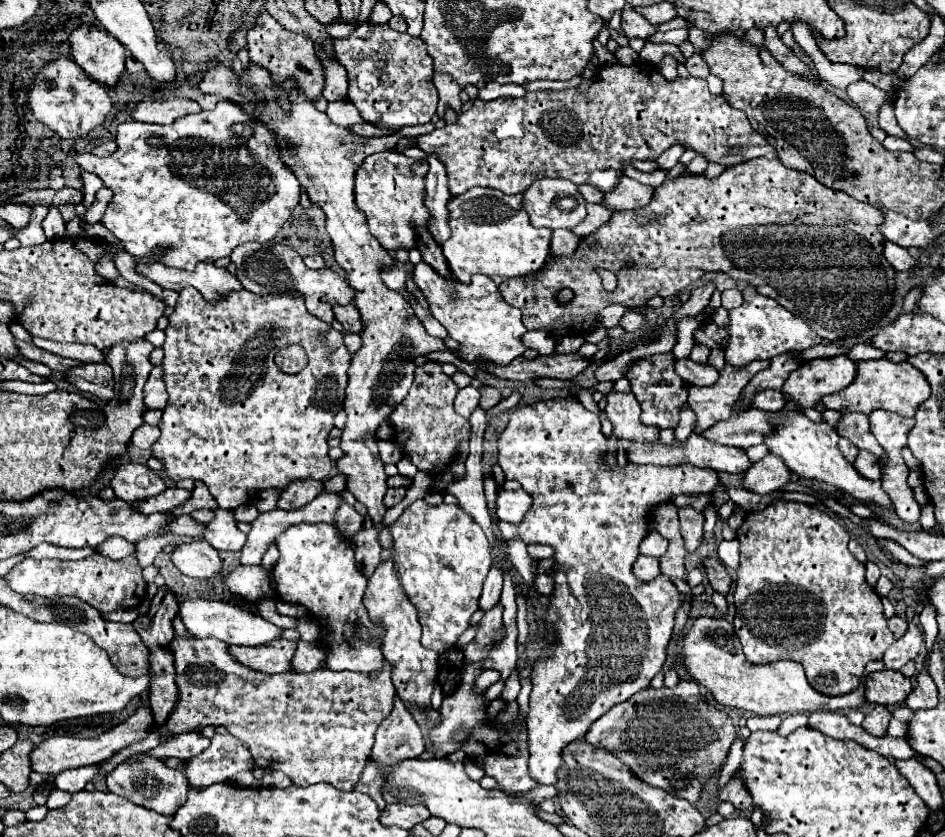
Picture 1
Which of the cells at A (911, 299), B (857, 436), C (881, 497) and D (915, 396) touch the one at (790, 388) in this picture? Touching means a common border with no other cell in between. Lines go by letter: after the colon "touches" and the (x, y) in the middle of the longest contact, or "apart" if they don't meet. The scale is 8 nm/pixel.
A: apart
B: apart
C: touches (789, 414)
D: touches (844, 387)

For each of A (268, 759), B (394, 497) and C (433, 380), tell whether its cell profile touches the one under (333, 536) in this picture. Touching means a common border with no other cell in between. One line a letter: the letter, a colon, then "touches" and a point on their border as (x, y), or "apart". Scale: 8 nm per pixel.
A: touches (356, 671)
B: apart
C: apart

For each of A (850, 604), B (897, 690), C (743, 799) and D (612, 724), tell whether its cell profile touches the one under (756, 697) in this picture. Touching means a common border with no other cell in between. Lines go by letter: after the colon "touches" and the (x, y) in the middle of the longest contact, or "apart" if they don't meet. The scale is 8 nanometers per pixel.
A: touches (793, 661)
B: touches (864, 691)
C: apart
D: touches (697, 683)

